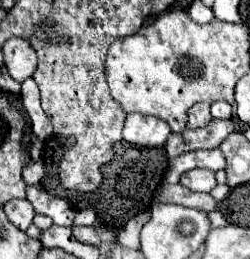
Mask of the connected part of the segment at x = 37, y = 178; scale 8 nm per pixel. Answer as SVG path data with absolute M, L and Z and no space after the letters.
M30 161L30 163L28 163L28 167L23 171L23 179L29 185L39 184L44 175L45 170L42 162Z

